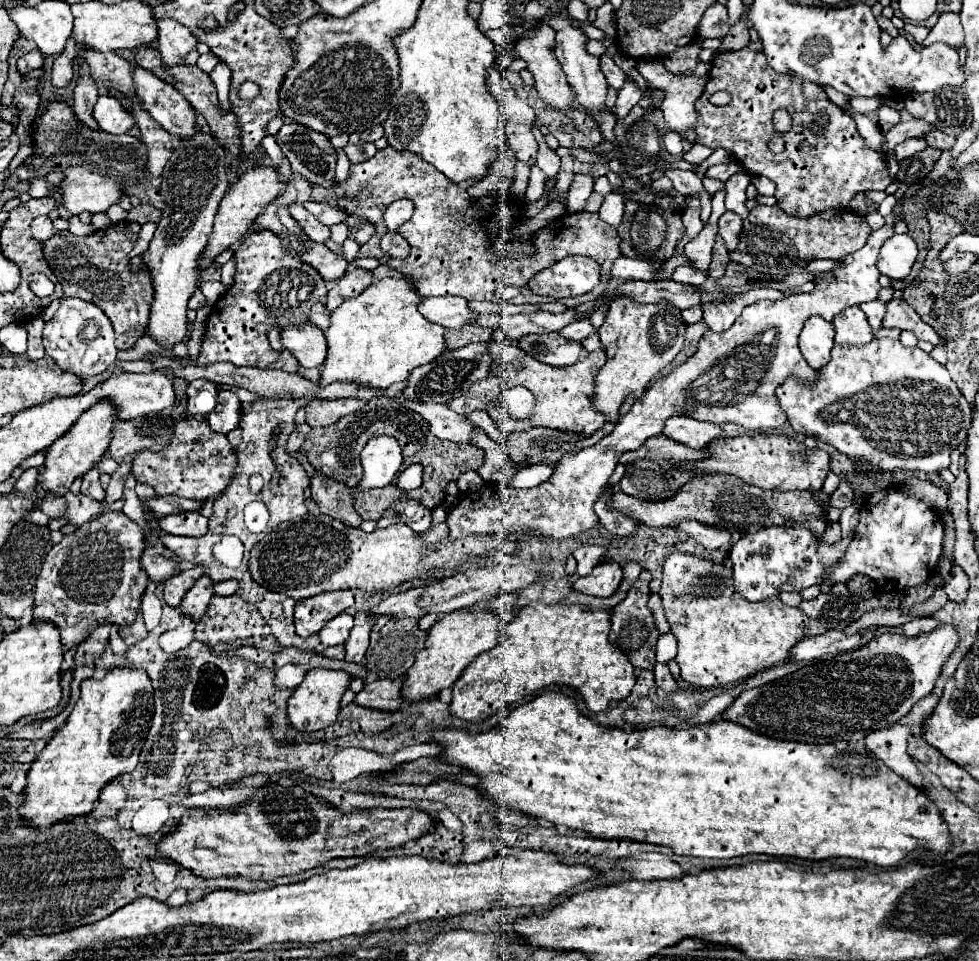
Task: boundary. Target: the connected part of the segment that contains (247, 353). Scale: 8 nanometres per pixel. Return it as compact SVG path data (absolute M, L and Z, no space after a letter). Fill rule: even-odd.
M262 230L252 232L248 238L234 250L236 260L236 278L234 286L212 306L208 320L202 350L196 358L200 366L216 362L232 362L236 366L256 366L256 368L280 368L286 372L298 372L300 364L288 354L288 350L276 352L270 346L268 330L278 326L280 332L286 326L300 326L308 322L308 310L316 304L314 294L326 298L328 288L324 278L316 274L312 266L300 262L290 254L276 234ZM304 288L304 294L310 294L306 302L300 302L296 294Z

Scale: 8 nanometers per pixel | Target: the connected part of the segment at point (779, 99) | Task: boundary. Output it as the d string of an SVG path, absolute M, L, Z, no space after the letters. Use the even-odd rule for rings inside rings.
M750 30L750 44L746 48L738 52L716 52L710 66L712 68L708 74L708 84L704 88L704 94L696 102L696 110L700 114L696 126L696 142L714 150L726 148L736 156L746 172L750 172L752 176L770 178L776 184L774 196L778 200L778 208L782 208L786 214L792 214L794 218L810 218L812 214L820 214L828 208L844 208L856 194L868 190L886 190L886 186L892 182L884 158L864 146L864 138L858 134L854 118L840 110L834 102L830 102L824 88L802 78L776 74L776 70L768 66L762 52L762 42L754 30ZM718 90L730 92L732 100L726 106L710 104L710 96ZM778 108L786 108L794 120L792 130L786 134L776 132L772 126L772 114ZM776 136L782 136L786 140L786 150L782 154L774 154L768 148L768 142Z

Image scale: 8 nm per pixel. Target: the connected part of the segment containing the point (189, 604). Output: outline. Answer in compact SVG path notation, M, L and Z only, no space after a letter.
M204 574L200 580L194 582L194 586L182 598L182 604L180 604L182 614L186 614L194 620L200 620L204 616L212 596L214 596L214 582Z

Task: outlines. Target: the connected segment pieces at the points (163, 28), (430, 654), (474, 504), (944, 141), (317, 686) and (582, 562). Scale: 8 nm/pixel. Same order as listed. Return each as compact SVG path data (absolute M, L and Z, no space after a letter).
M160 20L158 24L158 50L166 66L176 66L186 60L186 56L196 50L198 38L186 30L186 26L174 20Z
M474 606L446 614L430 628L424 650L416 654L416 662L410 666L404 678L402 696L406 700L424 700L434 694L440 694L440 690L452 686L458 680L458 676L472 662L472 658L494 648L498 640L500 640L500 618L496 610L488 608L482 610Z
M890 214L886 216L886 226L874 230L862 250L842 260L844 268L834 270L836 280L818 280L816 290L810 294L788 296L782 302L756 302L752 306L746 306L732 328L724 332L706 330L700 338L696 354L684 364L676 366L668 376L656 380L650 388L646 388L642 398L618 422L612 434L604 436L596 446L580 450L580 454L564 454L550 480L538 488L516 490L510 486L484 484L476 492L462 494L456 506L448 512L446 520L452 538L466 534L512 532L562 540L590 530L598 522L592 506L619 463L620 454L636 450L644 444L646 438L662 434L664 422L672 414L716 424L736 422L748 432L780 428L786 422L786 414L780 410L774 390L786 380L786 376L798 376L800 380L816 378L816 370L808 366L798 348L798 336L804 320L812 314L830 320L848 306L876 300L880 292L880 270L876 266L878 252L880 246L894 234L892 224L894 216Z
M932 128L928 134L924 134L924 140L928 142L928 146L932 148L938 148L938 150L944 150L944 148L952 148L956 138L954 136L946 136L944 132L940 132L938 128Z
M314 668L306 674L304 682L292 692L288 700L288 720L300 732L314 732L320 728L330 726L340 710L340 700L344 692L350 688L354 678L344 670L330 670L330 668Z
M580 546L576 548L576 560L578 560L578 576L586 576L592 572L592 568L600 562L604 556L604 546Z

